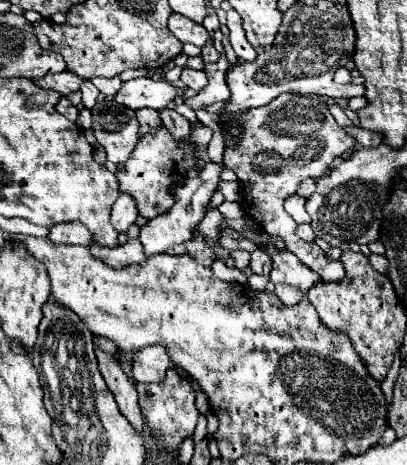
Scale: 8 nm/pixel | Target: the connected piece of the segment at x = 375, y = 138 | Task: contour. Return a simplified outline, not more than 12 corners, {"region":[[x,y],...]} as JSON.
{"region":[[359,125],[345,127],[361,147],[379,147],[383,137]]}

